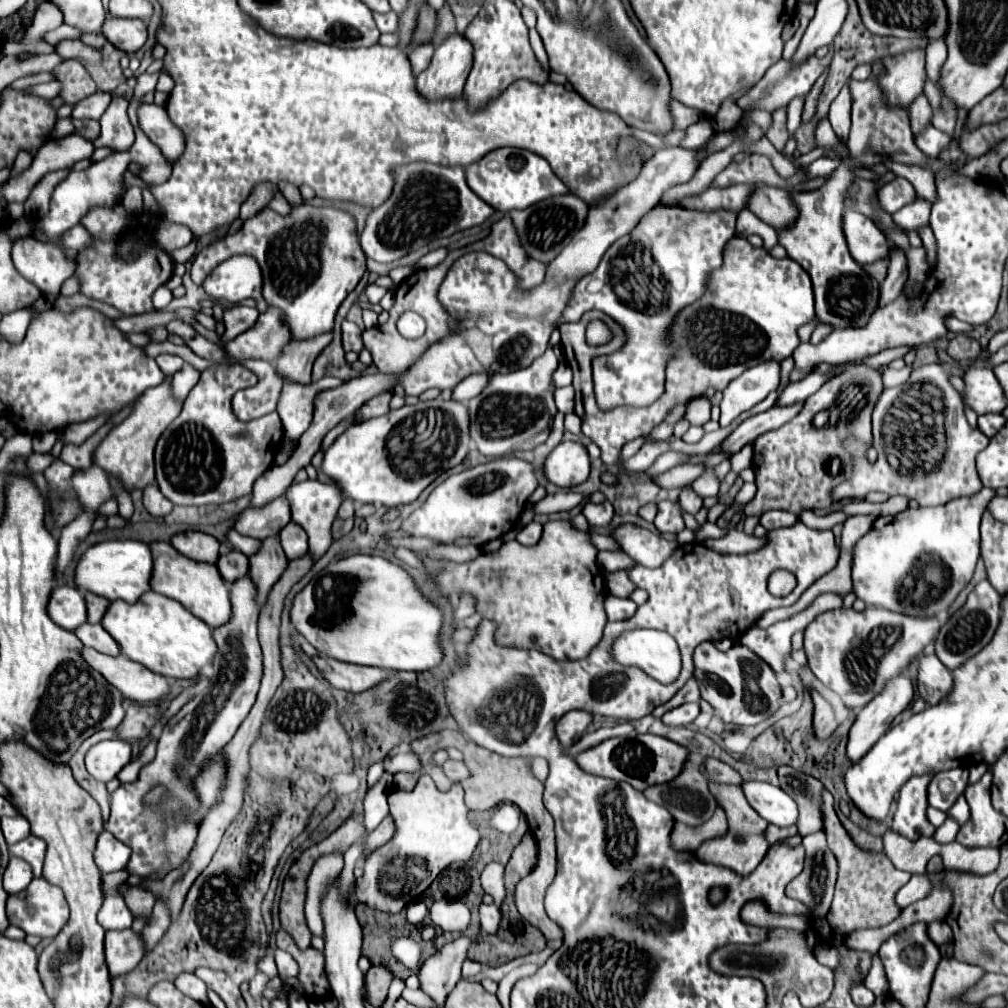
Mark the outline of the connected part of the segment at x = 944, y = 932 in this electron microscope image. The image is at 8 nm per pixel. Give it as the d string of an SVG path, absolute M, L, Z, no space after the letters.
M935 921L935 923L929 923L927 925L927 931L929 931L929 939L935 943L935 945L945 945L949 943L953 937L951 937L951 927L945 923L945 921Z

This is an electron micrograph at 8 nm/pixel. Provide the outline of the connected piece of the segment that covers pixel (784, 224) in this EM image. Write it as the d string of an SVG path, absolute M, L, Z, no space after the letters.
M769 185L757 187L747 203L747 209L773 229L789 229L799 215L793 195L785 189Z

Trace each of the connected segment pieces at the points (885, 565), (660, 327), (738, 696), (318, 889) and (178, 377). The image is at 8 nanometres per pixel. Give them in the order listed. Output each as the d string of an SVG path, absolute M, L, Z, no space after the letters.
M983 487L973 497L959 497L947 501L947 505L909 507L893 517L879 517L871 531L861 537L853 549L853 591L855 595L873 607L905 615L943 615L955 601L961 589L971 581L975 563L979 559L979 521L987 503L995 497L993 489Z
M655 205L649 213L643 215L643 219L629 235L619 237L605 251L599 267L591 275L585 275L575 285L557 321L557 327L563 323L576 322L585 311L597 309L609 315L613 321L617 321L627 337L625 345L619 351L593 359L593 381L595 381L599 407L603 409L611 409L617 405L643 407L653 403L663 393L666 364L675 357L675 349L669 339L673 321L679 315L679 311L683 311L683 307L695 303L695 299L699 299L707 291L711 273L723 263L723 247L735 233L735 221L737 221L737 213L723 211L723 209L701 213L701 211L681 209L681 207Z
M711 641L697 645L693 653L695 677L701 687L701 697L717 711L725 723L733 725L759 725L767 721L781 707L781 685L773 669L763 663L747 645L733 645L729 651L719 653Z
M339 853L319 857L313 865L313 871L307 879L307 901L305 901L305 917L313 935L323 937L323 919L321 919L321 899L325 891L331 889L331 881L341 873L343 857Z
M189 363L177 371L171 379L171 393L177 401L185 401L185 397L189 395L189 391L193 389L193 385L199 381L199 371L195 367L191 367Z

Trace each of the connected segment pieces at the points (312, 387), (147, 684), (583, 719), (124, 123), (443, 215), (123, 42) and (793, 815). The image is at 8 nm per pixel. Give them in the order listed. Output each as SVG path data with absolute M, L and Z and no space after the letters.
M327 376L309 385L293 385L293 383L283 385L277 413L281 415L285 433L291 435L291 439L299 439L303 435L303 431L311 423L313 395L322 390L337 387L342 384L344 384L344 381Z
M83 647L81 653L91 667L95 667L113 687L123 693L125 699L137 703L157 703L171 691L167 677L149 671L141 663L131 661L125 655L109 657L87 647Z
M569 711L567 715L563 715L557 723L557 739L559 743L569 749L573 743L577 743L589 729L593 721L593 715L589 711Z
M113 95L113 99L101 117L101 135L94 142L95 148L111 147L115 151L129 151L135 141L135 131L129 121L129 102Z
M409 163L395 169L395 187L393 195L367 217L367 227L361 233L361 249L369 259L375 259L379 263L393 263L401 257L405 257L411 251L417 251L425 245L429 245L433 239L451 237L457 231L481 225L493 209L481 201L465 183L465 171L461 167L437 167L431 163Z
M107 19L103 25L103 35L109 43L125 53L139 51L147 41L147 27L141 19Z
M745 781L741 787L751 807L755 807L755 811L769 823L777 827L793 827L797 823L797 803L783 789L761 781Z

